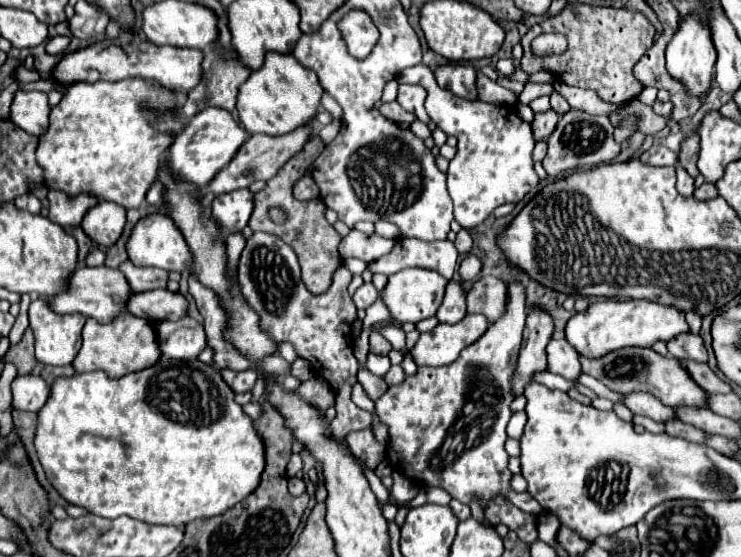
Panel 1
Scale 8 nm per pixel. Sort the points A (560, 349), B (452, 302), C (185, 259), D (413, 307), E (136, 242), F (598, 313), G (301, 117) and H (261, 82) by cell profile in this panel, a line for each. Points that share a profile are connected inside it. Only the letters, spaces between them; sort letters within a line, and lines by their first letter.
A
B
C E
D
F
G H

